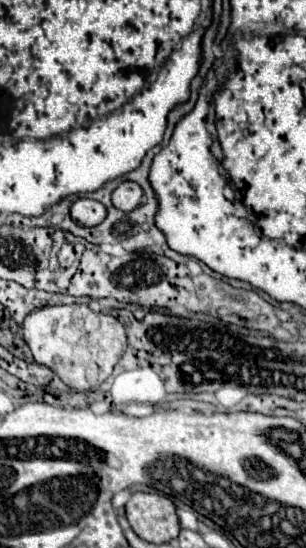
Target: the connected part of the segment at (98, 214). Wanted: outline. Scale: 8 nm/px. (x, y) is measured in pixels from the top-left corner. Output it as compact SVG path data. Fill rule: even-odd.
M80 198L72 204L72 220L80 226L98 226L106 218L106 206L98 200Z

